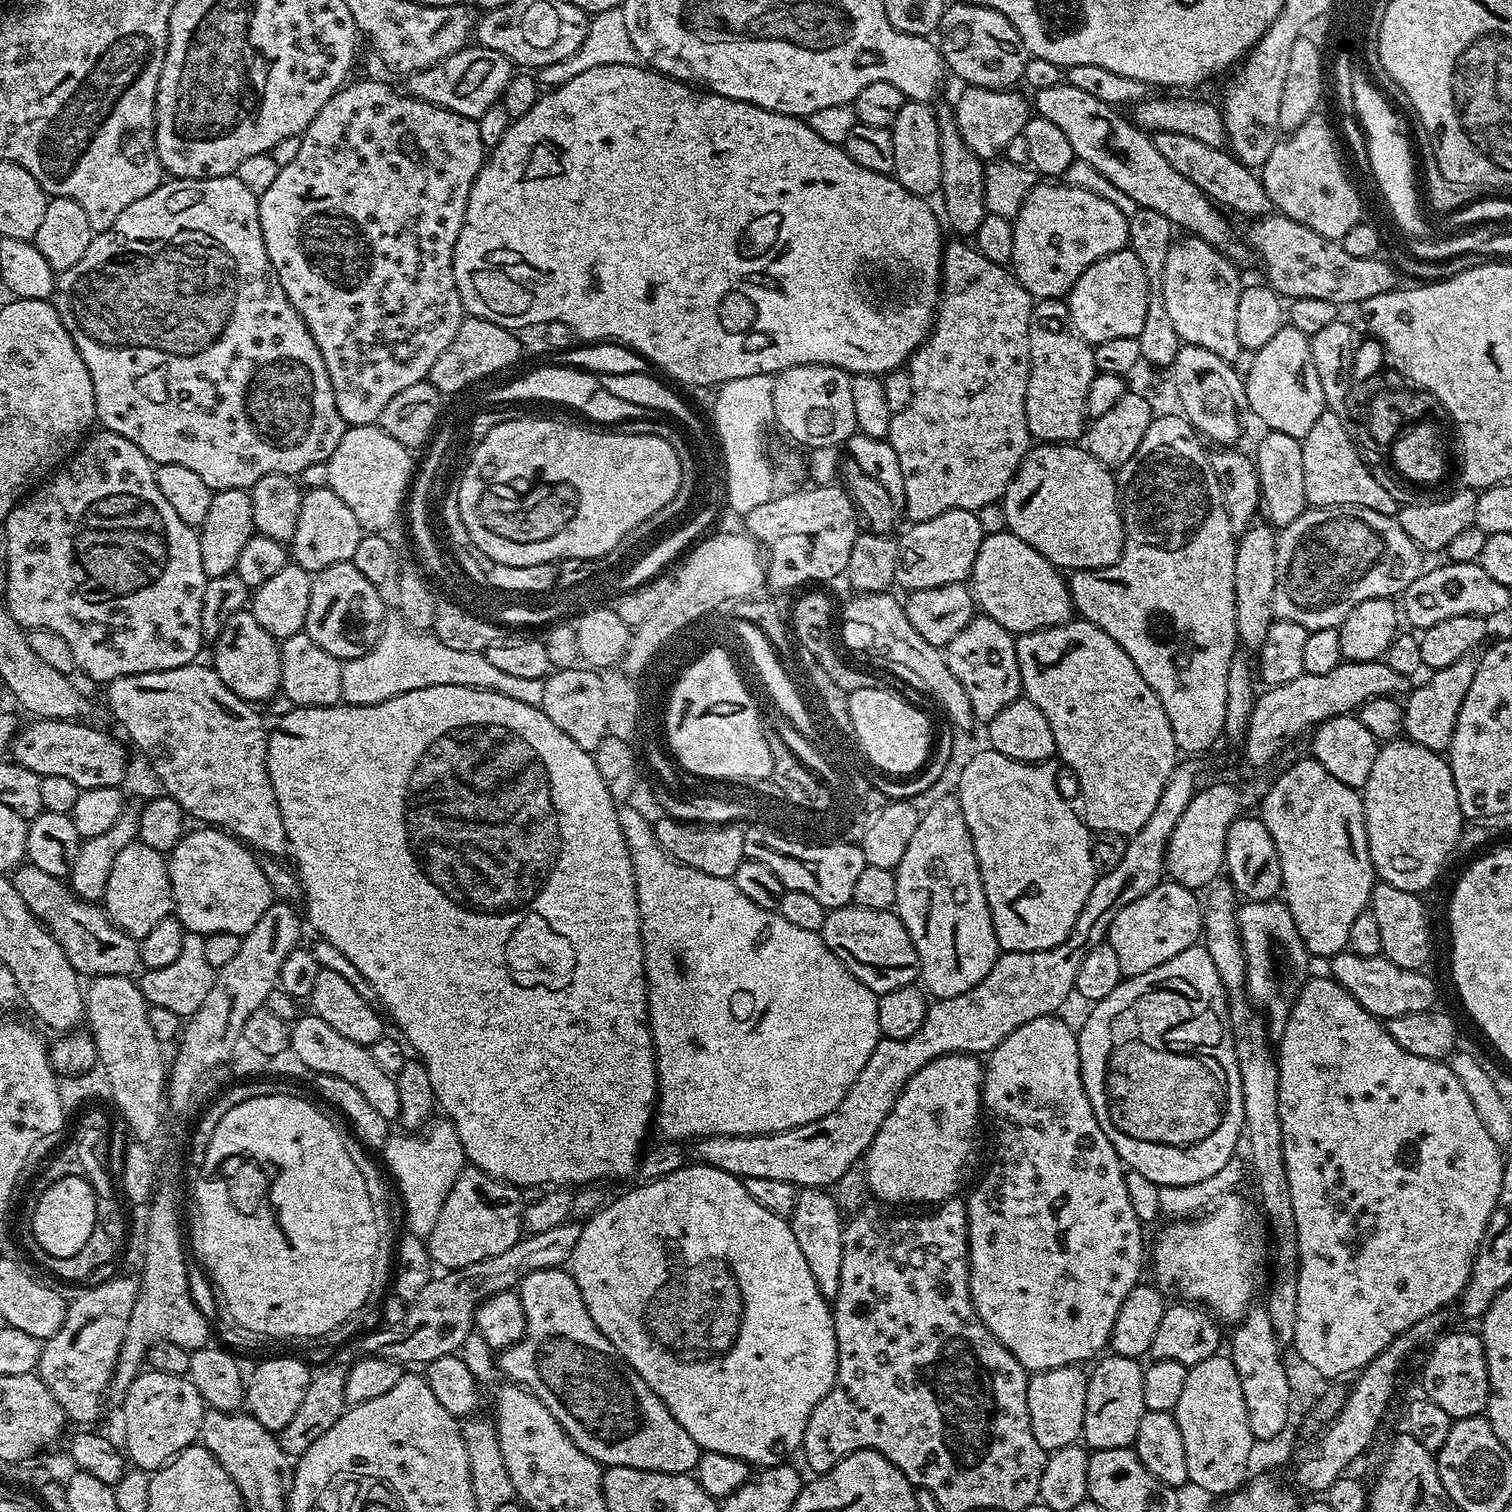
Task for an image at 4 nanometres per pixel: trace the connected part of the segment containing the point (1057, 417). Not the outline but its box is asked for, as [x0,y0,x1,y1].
[1026,298,1096,444]

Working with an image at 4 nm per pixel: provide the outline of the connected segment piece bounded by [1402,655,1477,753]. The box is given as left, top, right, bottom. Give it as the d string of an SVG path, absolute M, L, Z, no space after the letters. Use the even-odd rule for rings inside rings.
M1471 655L1458 658L1458 662L1450 662L1450 666L1437 668L1425 684L1420 684L1407 693L1403 701L1404 730L1403 735L1416 744L1426 746L1430 750L1443 753L1454 734L1454 726L1458 718L1458 710L1462 706L1462 698L1466 698L1466 690L1470 690L1470 682L1474 682L1477 661Z

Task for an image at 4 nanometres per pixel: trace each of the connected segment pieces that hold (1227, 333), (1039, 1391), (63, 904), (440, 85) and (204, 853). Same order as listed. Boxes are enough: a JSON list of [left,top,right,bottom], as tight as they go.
[[1162,234,1242,362],[1028,1366,1088,1454],[10,862,140,978],[406,46,514,121],[167,826,274,938]]

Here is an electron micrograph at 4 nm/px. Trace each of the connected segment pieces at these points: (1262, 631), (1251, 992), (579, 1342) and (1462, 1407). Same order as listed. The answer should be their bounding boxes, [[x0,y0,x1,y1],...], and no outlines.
[[1234,522,1278,650],[1236,899,1310,1038],[498,1267,702,1473],[1423,1331,1488,1420]]

